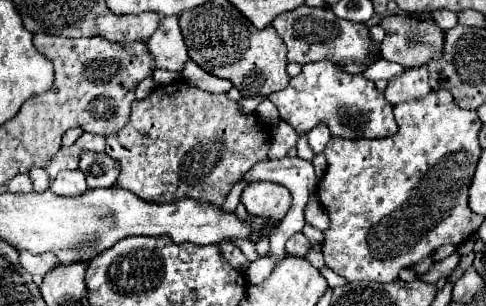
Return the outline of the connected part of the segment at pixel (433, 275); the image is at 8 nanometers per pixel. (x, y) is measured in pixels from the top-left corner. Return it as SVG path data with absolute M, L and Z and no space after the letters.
M454 252L454 254L448 256L446 260L434 262L432 268L430 268L430 272L426 272L426 274L416 274L416 278L422 280L422 282L430 282L430 284L434 284L438 278L442 278L442 276L450 276L450 274L456 270L458 262L460 262L460 254Z

